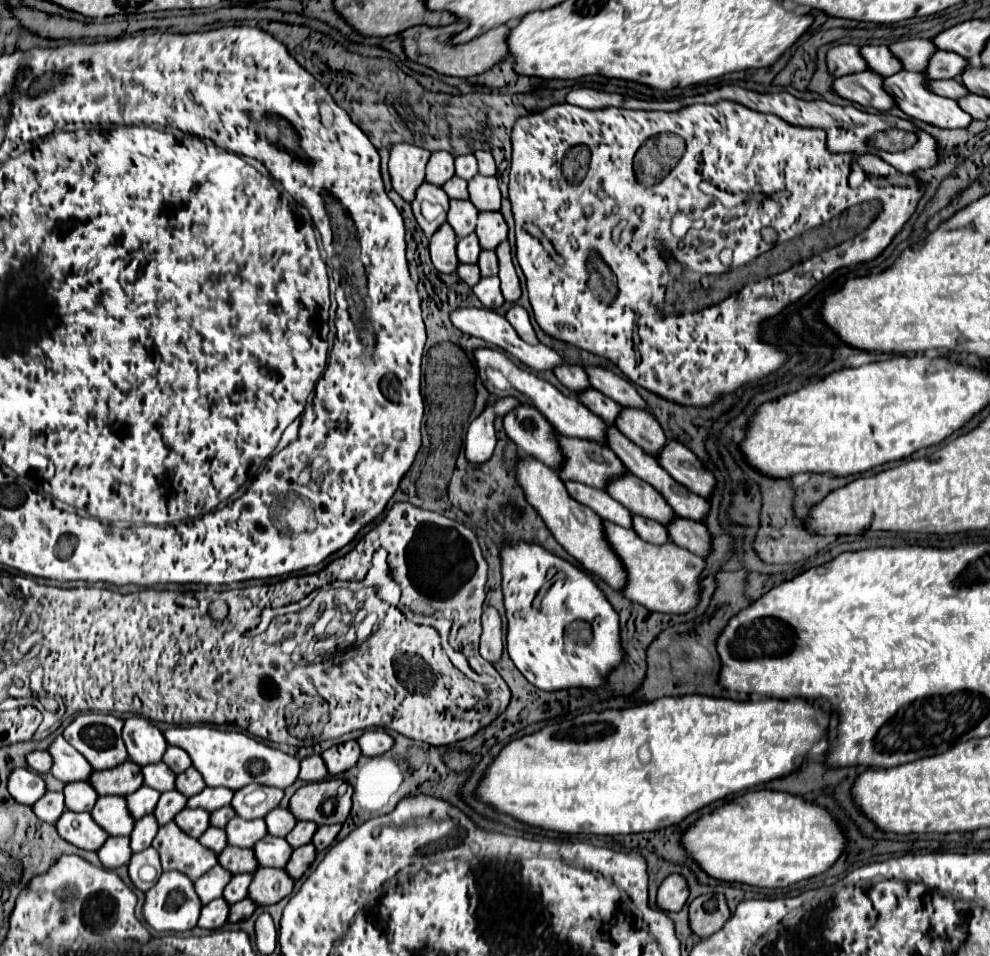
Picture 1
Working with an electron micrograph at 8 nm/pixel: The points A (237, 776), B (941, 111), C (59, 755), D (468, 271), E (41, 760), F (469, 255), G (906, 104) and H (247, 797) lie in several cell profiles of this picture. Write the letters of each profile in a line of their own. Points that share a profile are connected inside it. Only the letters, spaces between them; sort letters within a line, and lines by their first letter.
A
B G
C
D
E
F
H

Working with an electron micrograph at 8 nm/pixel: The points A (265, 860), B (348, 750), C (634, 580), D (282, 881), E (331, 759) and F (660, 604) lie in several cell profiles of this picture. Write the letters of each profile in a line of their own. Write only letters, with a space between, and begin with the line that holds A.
A
B E
C F
D

